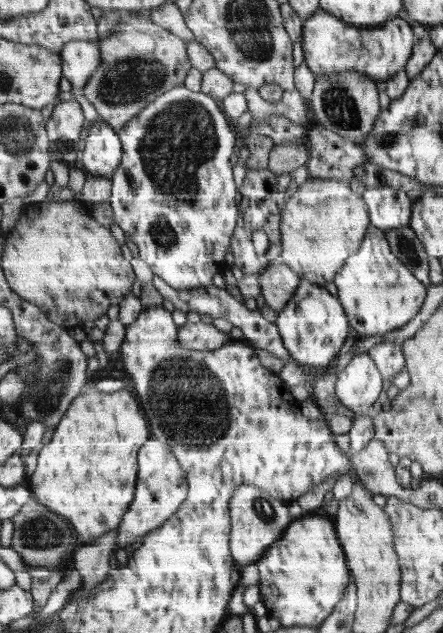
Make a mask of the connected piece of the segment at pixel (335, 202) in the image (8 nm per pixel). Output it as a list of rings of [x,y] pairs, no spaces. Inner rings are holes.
[[[308,177],[287,199],[286,207],[282,211],[280,230],[282,230],[283,253],[280,260],[298,272],[302,280],[310,280],[319,286],[323,286],[326,281],[336,281],[338,272],[346,265],[346,260],[361,249],[372,224],[364,196],[356,193],[348,180]]]

